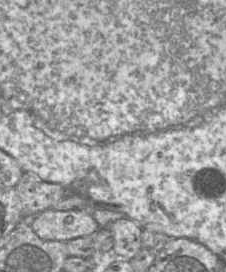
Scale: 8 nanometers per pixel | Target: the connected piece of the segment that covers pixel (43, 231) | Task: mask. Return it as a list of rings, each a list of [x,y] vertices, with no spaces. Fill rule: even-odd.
[[[53,208],[38,213],[31,227],[42,239],[64,242],[89,236],[101,229],[91,212]]]

